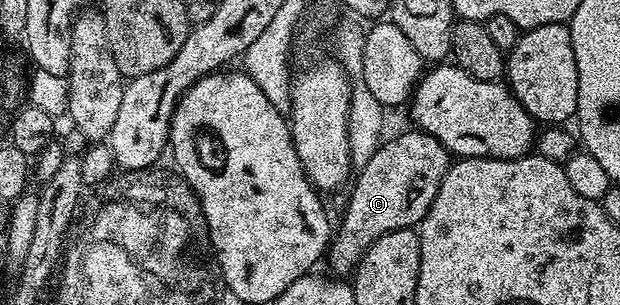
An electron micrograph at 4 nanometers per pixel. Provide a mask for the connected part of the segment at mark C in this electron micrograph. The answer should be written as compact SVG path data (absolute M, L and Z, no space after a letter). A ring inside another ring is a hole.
M408 128L405 134L396 134L392 139L381 141L380 147L366 160L366 164L359 167L354 181L351 183L352 190L347 191L348 203L346 212L338 223L338 229L331 235L331 245L327 249L326 263L336 276L348 276L355 271L360 263L360 258L378 240L378 236L386 236L386 232L395 230L410 230L419 227L420 221L426 216L434 196L438 196L438 188L446 176L450 165L448 149L434 136L430 136L419 128Z

